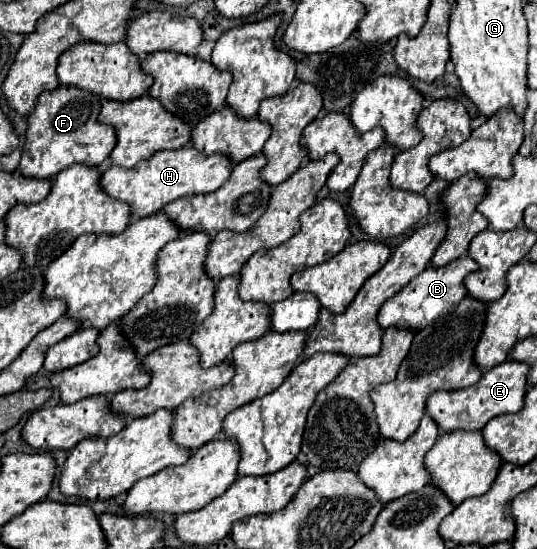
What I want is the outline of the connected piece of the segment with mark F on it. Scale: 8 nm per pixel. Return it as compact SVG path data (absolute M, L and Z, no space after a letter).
M62 85L54 91L42 93L32 113L28 115L26 143L18 171L24 177L52 179L62 169L68 169L72 165L100 167L102 161L106 161L106 155L110 155L110 147L114 147L114 131L98 123L98 107L98 95L72 85Z

